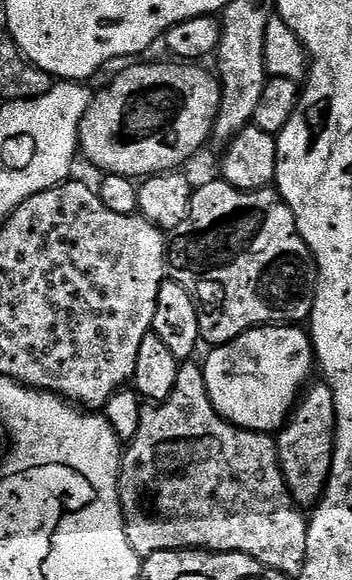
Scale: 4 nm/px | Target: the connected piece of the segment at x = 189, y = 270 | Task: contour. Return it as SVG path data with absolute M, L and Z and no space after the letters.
M223 180L208 182L205 186L197 185L192 196L190 212L186 216L186 220L182 220L182 224L178 224L178 228L171 231L167 243L167 273L170 275L171 281L182 284L182 288L186 288L186 292L190 292L190 296L195 300L197 304L198 324L200 325L200 336L205 343L209 342L209 347L225 346L226 343L232 342L238 335L245 334L247 330L252 330L256 326L300 324L303 323L303 318L304 321L311 319L314 300L316 299L316 280L318 277L316 260L298 232L296 221L294 220L294 212L290 212L290 208L284 203L284 197L275 189L239 190L231 186L229 182Z

